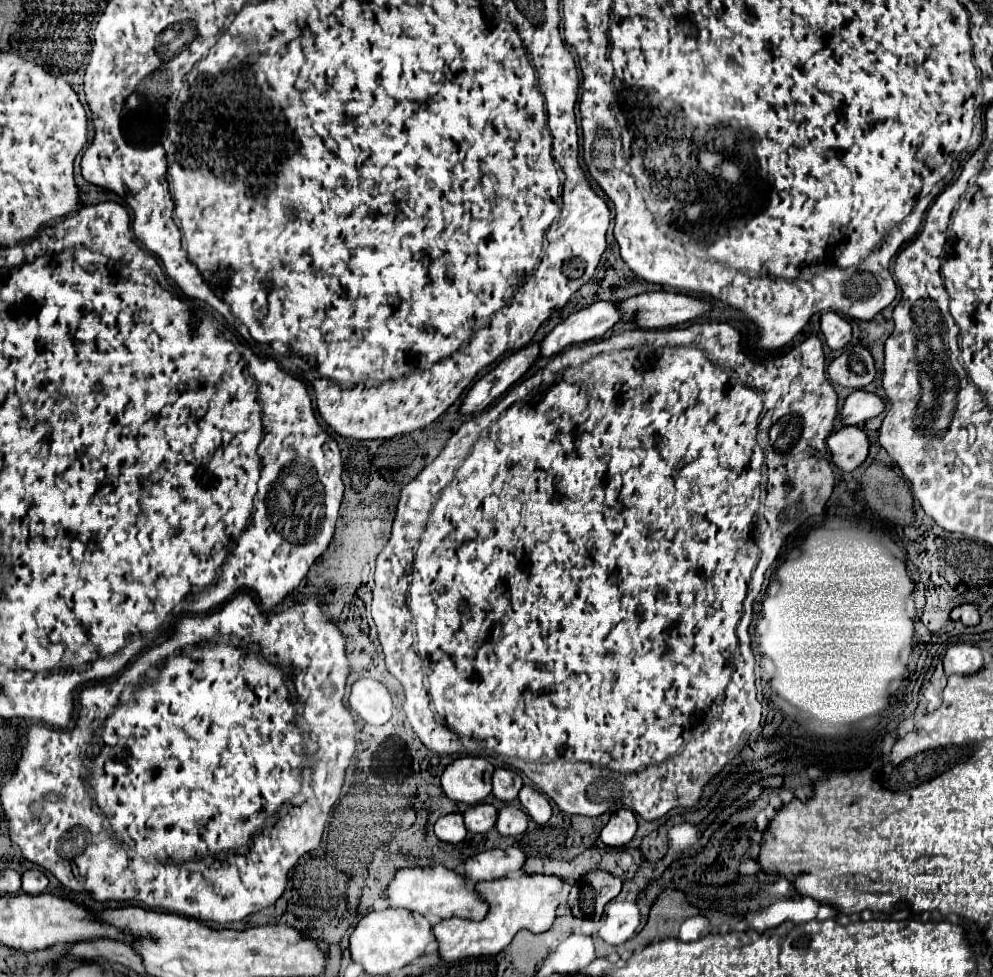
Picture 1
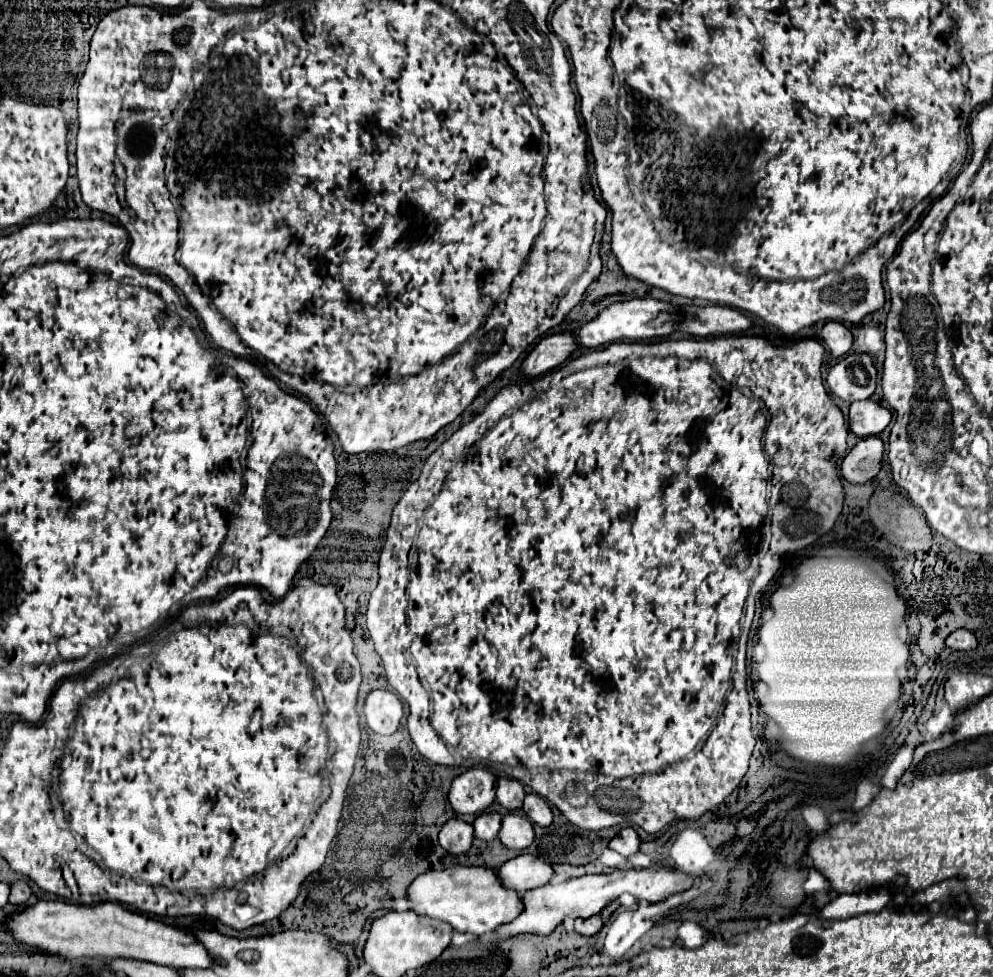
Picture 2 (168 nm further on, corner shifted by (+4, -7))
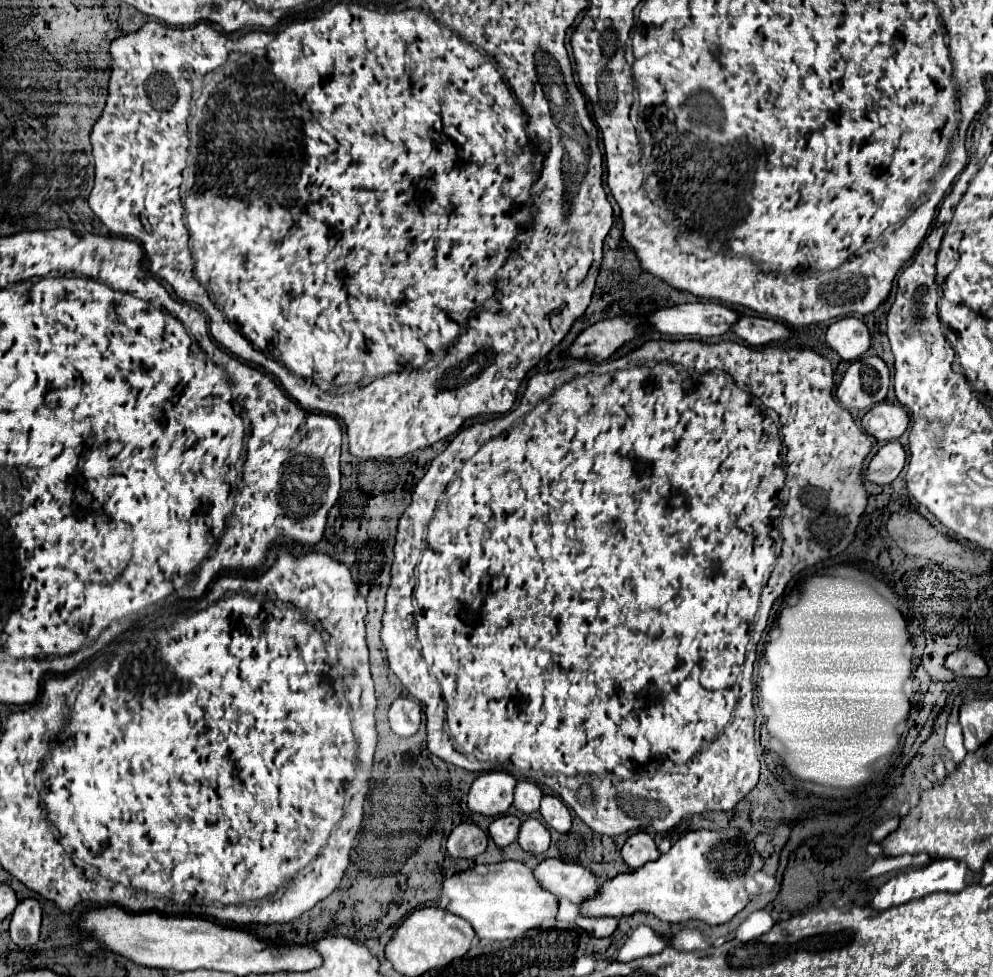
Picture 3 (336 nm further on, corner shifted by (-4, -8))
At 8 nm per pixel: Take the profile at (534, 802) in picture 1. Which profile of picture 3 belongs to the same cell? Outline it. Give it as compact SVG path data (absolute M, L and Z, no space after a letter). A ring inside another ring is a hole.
M544 796L540 802L540 814L548 826L558 832L568 832L572 826L572 816L568 808L556 796Z

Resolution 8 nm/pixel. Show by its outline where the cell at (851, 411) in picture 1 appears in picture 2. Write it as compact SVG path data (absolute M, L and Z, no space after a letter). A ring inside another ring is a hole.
M872 399L854 401L850 405L848 423L850 423L850 431L856 437L880 435L888 427L890 421L892 421L890 409L886 409L884 405L872 401Z

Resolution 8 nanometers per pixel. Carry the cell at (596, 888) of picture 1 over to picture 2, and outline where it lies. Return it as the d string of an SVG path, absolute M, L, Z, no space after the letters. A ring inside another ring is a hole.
M614 901L614 903L610 903L600 915L594 915L594 917L590 917L590 919L576 919L574 921L574 931L576 933L580 933L580 935L586 935L586 937L592 937L592 935L596 935L600 929L602 929L602 925L606 923L606 919L618 909L618 901Z

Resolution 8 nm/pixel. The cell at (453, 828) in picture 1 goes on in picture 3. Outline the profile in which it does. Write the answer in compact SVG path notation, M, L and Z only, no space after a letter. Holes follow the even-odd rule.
M458 824L448 836L448 854L454 858L474 858L486 850L488 836L476 824Z

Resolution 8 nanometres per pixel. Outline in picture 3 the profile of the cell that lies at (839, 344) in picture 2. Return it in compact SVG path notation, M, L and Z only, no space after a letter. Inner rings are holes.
M840 318L830 324L826 342L840 354L842 360L856 360L870 348L870 332L858 318Z

